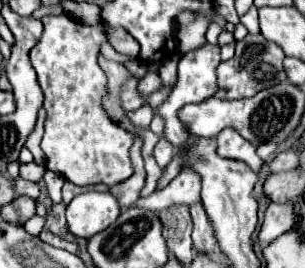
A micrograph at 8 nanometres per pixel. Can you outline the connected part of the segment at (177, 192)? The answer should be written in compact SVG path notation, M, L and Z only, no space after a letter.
M185 165L163 191L155 191L149 197L139 197L135 205L141 209L151 209L159 213L161 209L167 209L173 203L193 205L201 201L199 191L201 191L201 177L189 165Z

